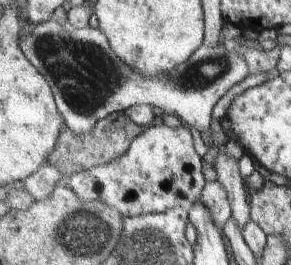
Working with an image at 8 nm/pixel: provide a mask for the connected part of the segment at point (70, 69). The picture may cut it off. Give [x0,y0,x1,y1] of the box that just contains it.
[19,19,249,147]

